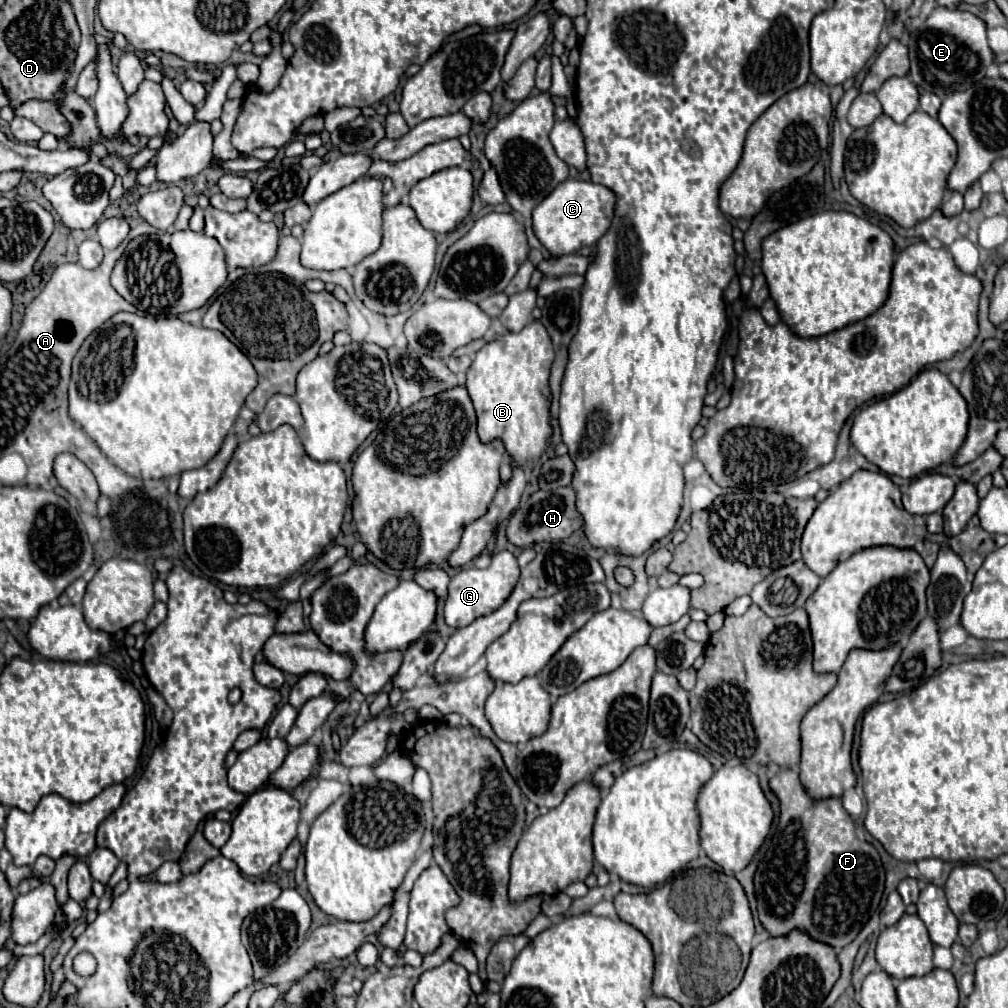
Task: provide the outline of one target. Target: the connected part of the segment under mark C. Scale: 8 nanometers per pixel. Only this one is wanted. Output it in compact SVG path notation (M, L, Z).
M564 180L546 196L532 212L532 230L540 244L552 256L566 256L578 252L584 246L594 246L598 238L608 230L614 216L614 192L606 186L584 182L584 180Z

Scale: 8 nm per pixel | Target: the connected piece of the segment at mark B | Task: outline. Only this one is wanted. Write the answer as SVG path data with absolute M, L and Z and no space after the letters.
M532 320L518 334L506 332L496 336L476 354L472 366L468 368L466 390L476 410L478 438L484 444L502 440L512 468L518 468L518 464L534 464L552 442L552 392L548 386L552 362L552 340L546 328Z

